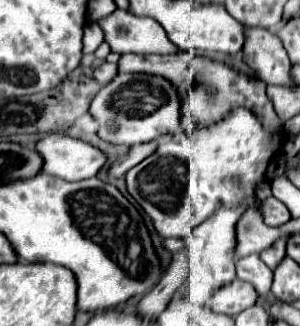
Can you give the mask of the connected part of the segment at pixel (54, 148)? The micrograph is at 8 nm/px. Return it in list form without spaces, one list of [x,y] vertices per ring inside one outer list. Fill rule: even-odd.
[[[64,134],[42,138],[36,144],[36,150],[44,158],[42,172],[62,180],[94,178],[106,164],[106,154],[100,148]]]

